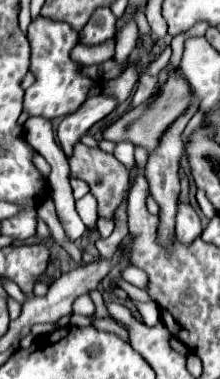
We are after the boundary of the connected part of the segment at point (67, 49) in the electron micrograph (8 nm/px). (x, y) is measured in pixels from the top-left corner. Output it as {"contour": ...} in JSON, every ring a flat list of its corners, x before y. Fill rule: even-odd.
{"contour":[[38,16,28,26,28,42,32,48,30,72,34,74,36,82,26,90,24,110,46,120,74,114,88,100,88,90,94,84,92,78,82,74,82,64,70,58,72,48,78,44,78,32,74,32,66,22,54,22,50,18]]}

